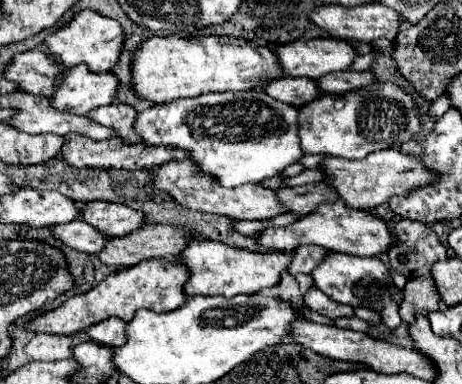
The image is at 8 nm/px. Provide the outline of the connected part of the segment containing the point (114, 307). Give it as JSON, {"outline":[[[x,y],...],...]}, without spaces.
{"outline":[[[142,260],[136,266],[122,268],[114,274],[110,274],[98,286],[94,286],[90,292],[72,296],[62,306],[36,316],[28,324],[28,330],[44,332],[44,334],[72,336],[76,332],[90,328],[96,322],[112,318],[112,316],[118,316],[118,318],[130,322],[134,318],[136,310],[140,310],[140,308],[148,308],[148,310],[156,310],[156,312],[178,310],[186,302],[184,282],[188,282],[188,270],[184,270],[184,266],[180,266],[180,262]]]}

